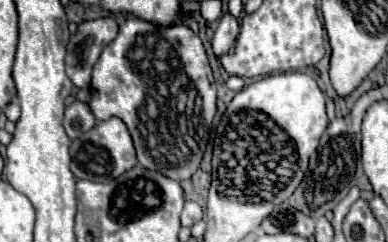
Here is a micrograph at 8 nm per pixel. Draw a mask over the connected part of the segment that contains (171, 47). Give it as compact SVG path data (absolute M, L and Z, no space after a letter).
M127 18L121 22L117 38L103 50L99 62L93 68L91 96L93 98L89 106L97 120L117 116L127 124L141 166L157 170L173 180L187 180L197 172L217 110L217 88L201 38L189 26L183 22L159 26L141 18Z

